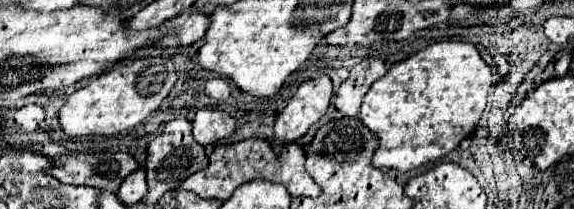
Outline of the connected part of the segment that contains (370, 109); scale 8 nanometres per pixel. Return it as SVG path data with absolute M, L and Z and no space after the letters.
M440 40L394 64L370 86L360 108L360 120L380 138L374 166L410 172L454 150L476 128L490 86L490 66L470 42Z

